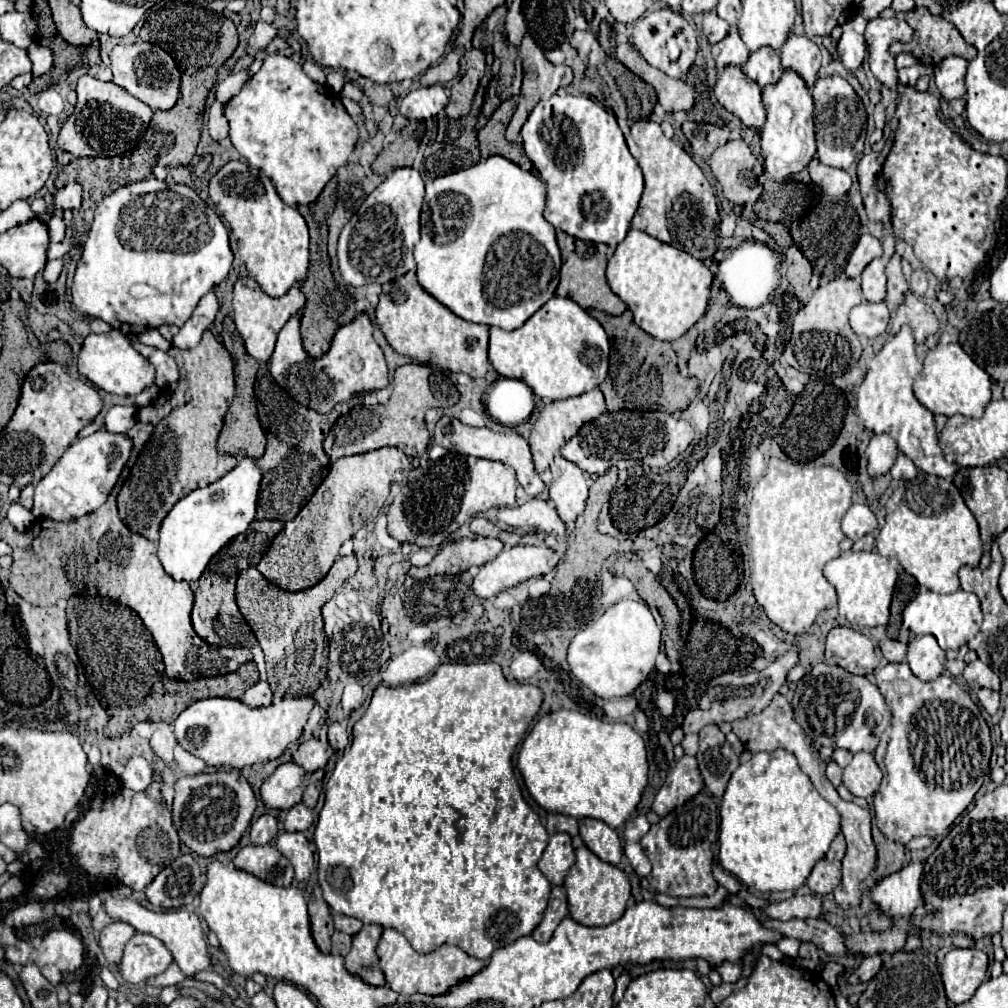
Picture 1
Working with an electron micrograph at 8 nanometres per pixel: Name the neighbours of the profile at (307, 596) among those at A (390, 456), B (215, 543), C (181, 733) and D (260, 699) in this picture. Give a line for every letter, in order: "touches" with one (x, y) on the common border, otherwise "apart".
A: touches (293, 591)
B: apart
C: touches (300, 696)
D: touches (271, 689)

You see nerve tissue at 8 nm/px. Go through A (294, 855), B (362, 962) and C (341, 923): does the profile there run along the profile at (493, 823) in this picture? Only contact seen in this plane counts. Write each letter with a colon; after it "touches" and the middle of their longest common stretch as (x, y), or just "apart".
A: touches (315, 861)
B: touches (374, 923)
C: touches (349, 915)

